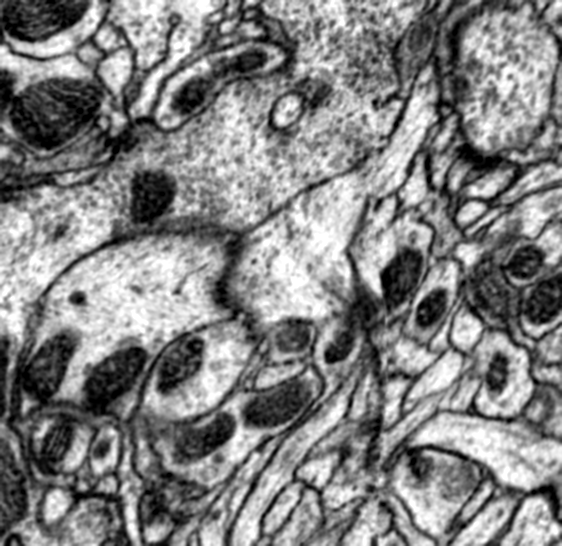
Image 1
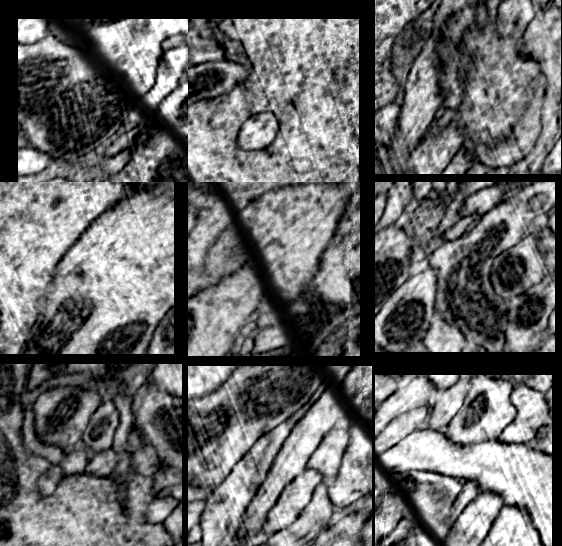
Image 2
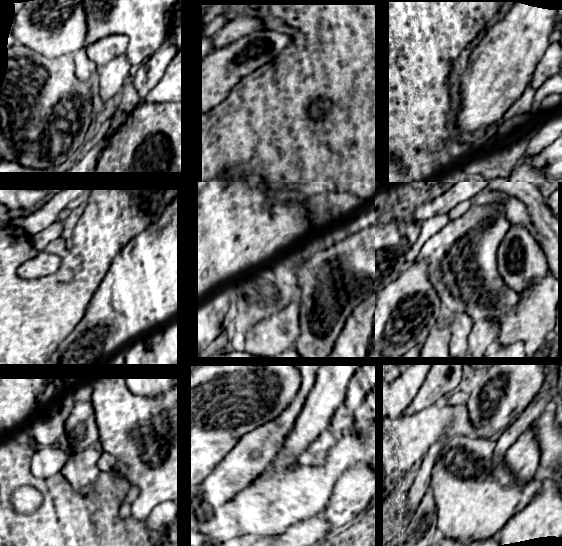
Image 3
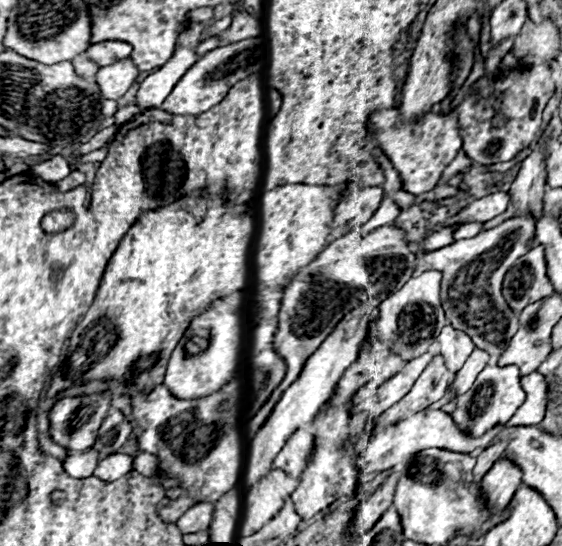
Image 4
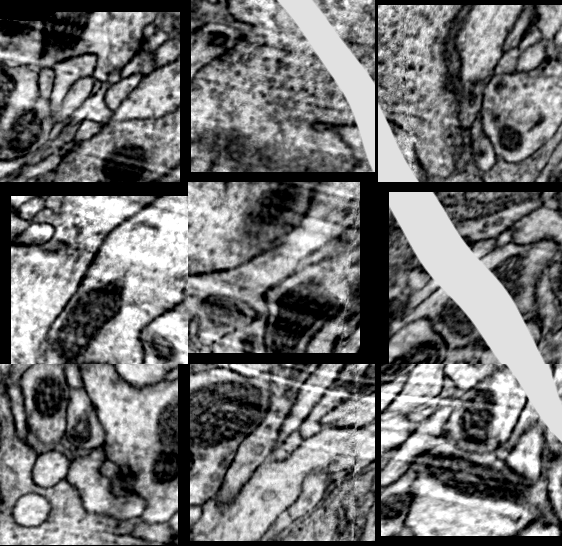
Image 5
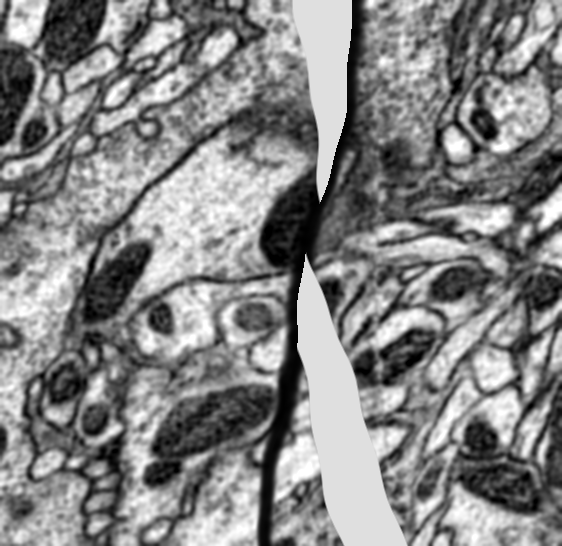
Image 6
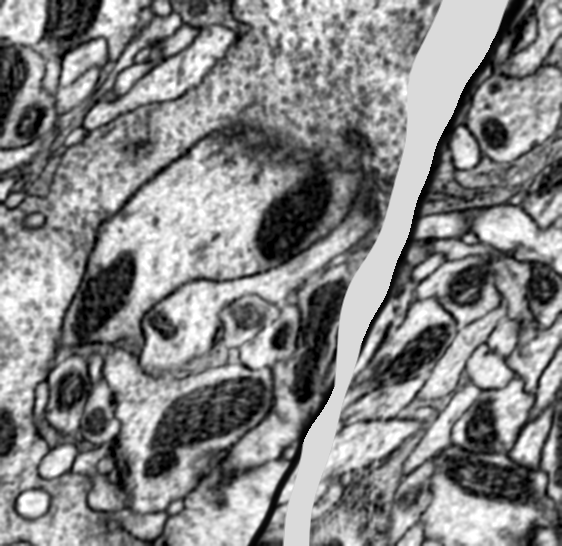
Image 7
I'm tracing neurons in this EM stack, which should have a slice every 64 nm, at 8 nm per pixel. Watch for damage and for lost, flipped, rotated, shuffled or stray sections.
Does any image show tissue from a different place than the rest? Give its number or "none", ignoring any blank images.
none

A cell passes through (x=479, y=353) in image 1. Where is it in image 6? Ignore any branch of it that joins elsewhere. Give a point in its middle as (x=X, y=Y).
(x=486, y=432)

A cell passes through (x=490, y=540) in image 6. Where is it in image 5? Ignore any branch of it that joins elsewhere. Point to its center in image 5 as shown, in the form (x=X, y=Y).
(x=476, y=502)

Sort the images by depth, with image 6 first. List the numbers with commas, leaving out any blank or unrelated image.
6, 7, 5, 3, 4, 2, 1

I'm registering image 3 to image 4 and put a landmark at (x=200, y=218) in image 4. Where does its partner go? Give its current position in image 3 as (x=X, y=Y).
(x=205, y=215)

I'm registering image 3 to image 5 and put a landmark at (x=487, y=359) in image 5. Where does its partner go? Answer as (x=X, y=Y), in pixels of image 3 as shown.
(x=479, y=322)

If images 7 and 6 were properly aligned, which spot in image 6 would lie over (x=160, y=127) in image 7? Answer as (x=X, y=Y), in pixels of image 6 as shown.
(x=163, y=133)

